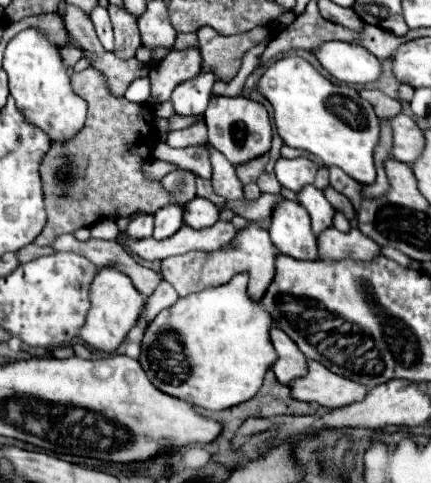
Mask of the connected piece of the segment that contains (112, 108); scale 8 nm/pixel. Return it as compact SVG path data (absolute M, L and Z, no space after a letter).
M97 69L73 73L71 83L75 93L89 105L87 121L73 139L51 143L51 149L41 163L47 225L33 241L41 247L51 247L59 235L75 233L99 219L155 213L161 205L171 201L171 193L161 181L149 179L143 171L159 143L159 131L151 109L143 103L131 103L125 97L113 97L105 85L105 77L101 77Z

